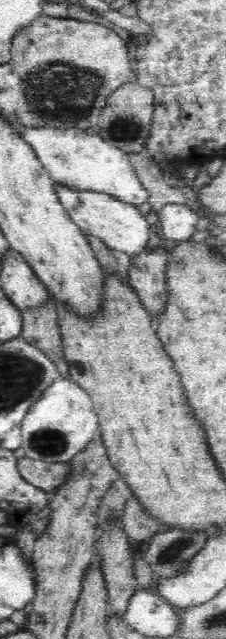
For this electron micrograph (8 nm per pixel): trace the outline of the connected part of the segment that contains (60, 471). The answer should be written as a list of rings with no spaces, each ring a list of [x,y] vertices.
[[[24,457],[18,461],[20,475],[46,493],[56,494],[72,475],[70,462],[44,462]]]

